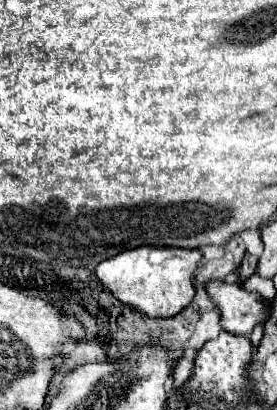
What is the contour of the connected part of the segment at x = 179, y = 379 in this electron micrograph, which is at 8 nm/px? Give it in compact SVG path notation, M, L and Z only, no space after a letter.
M183 355L181 359L178 360L174 370L173 370L173 384L172 390L174 392L178 392L180 388L184 385L184 383L190 378L192 375L193 367L194 367L195 358L188 358L188 356Z

